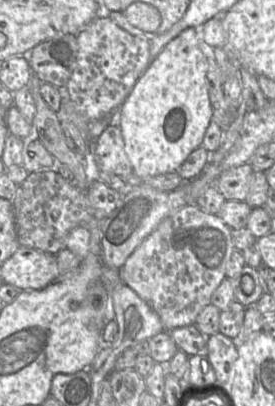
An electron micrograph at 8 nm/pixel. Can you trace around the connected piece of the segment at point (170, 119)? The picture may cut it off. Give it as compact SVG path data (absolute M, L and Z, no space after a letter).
M197 26L183 30L151 60L117 112L115 123L121 129L125 152L133 173L140 178L177 172L189 154L201 146L212 121L213 112L207 81L208 61L199 46L196 28Z

